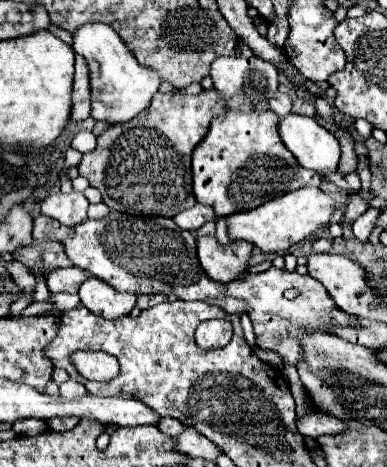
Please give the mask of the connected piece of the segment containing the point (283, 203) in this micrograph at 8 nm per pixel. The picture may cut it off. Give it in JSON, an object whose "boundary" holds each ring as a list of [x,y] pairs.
{"boundary":[[[307,186],[307,188],[299,188],[295,192],[283,194],[277,200],[271,200],[251,212],[241,212],[237,216],[229,216],[227,218],[229,236],[233,240],[249,240],[263,252],[283,252],[295,244],[303,242],[315,230],[327,226],[333,212],[335,212],[333,196],[325,194],[323,190],[319,190],[315,186]]]}

